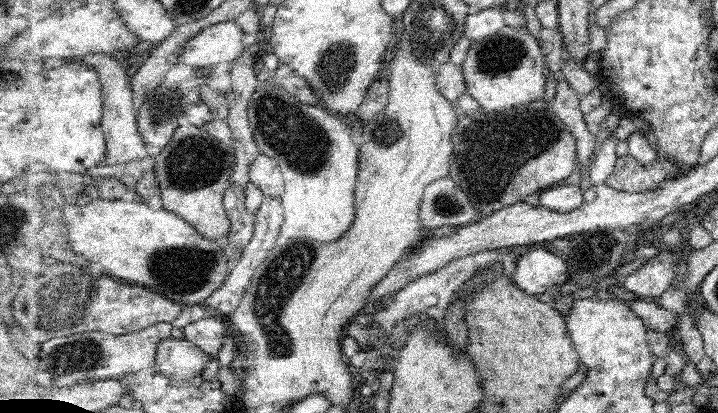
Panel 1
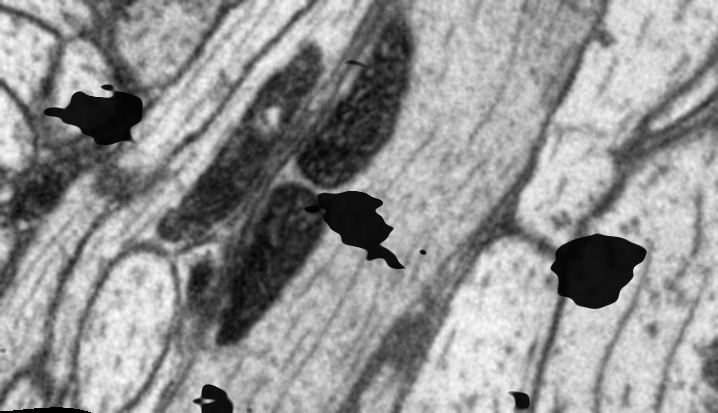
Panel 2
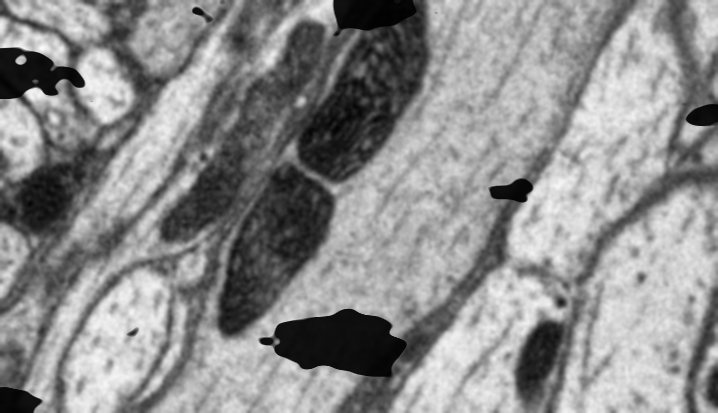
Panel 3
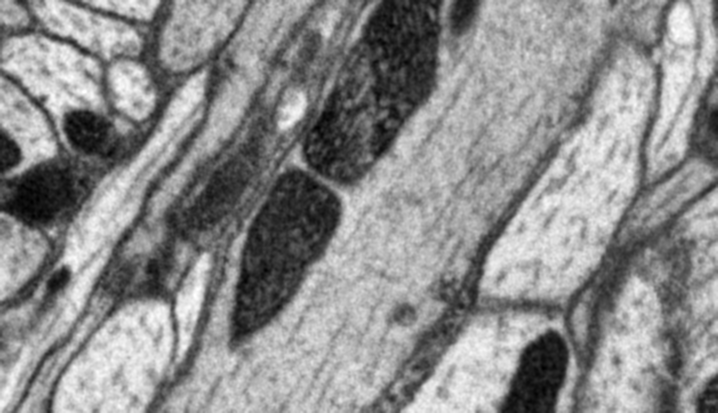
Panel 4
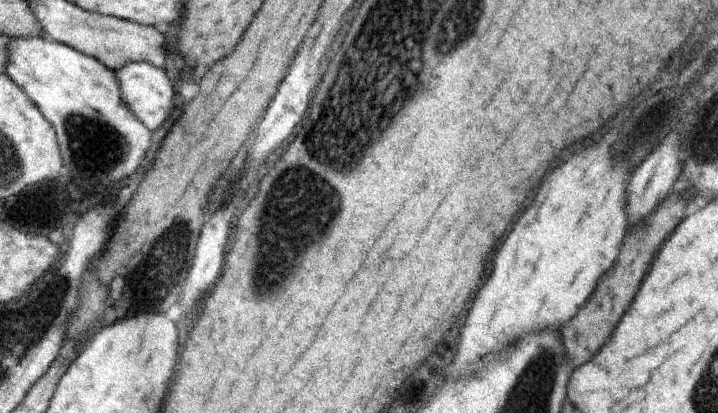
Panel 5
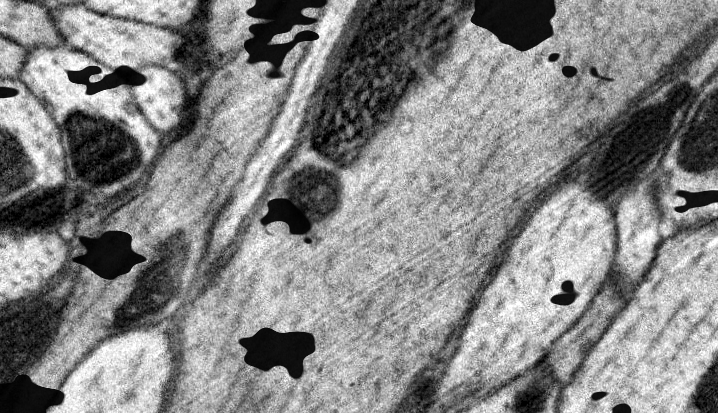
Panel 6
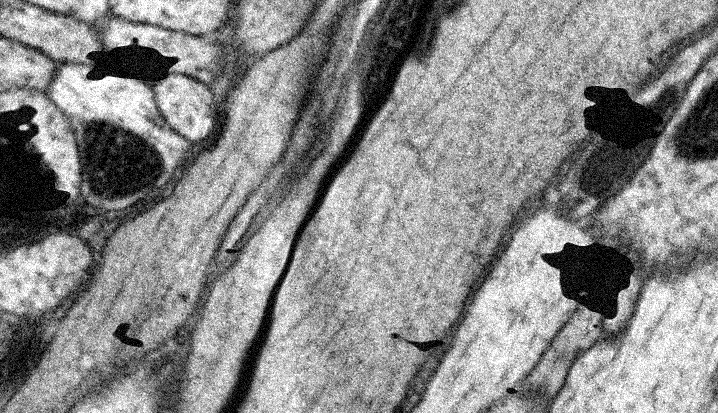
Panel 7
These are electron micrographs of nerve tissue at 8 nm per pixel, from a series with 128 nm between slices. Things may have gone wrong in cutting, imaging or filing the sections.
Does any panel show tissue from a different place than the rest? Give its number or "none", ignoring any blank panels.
1

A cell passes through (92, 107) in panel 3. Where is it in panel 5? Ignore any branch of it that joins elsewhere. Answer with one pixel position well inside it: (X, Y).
(146, 90)

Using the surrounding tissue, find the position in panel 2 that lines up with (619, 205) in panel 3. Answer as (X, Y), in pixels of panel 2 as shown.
(615, 198)

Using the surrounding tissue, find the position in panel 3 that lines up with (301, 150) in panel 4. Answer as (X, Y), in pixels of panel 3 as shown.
(298, 141)

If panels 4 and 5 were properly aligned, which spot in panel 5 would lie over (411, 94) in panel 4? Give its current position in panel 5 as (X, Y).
(406, 92)

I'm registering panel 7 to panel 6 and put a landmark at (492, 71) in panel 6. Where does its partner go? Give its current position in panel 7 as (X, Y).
(479, 64)

